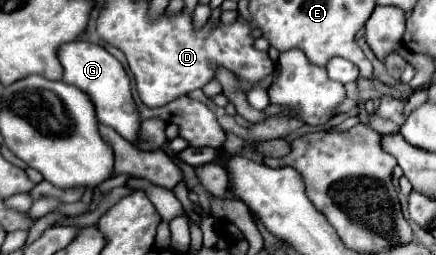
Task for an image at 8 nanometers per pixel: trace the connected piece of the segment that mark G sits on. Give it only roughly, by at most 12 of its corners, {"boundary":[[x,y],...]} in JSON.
{"boundary":[[102,46],[58,48],[64,82],[102,124],[136,142],[140,118],[122,64]]}

